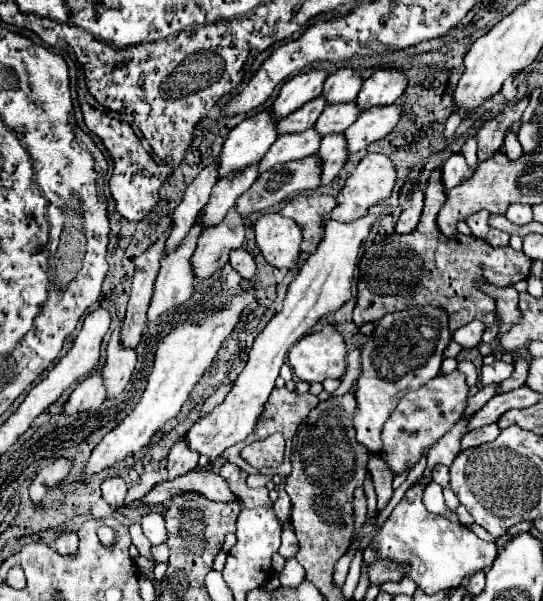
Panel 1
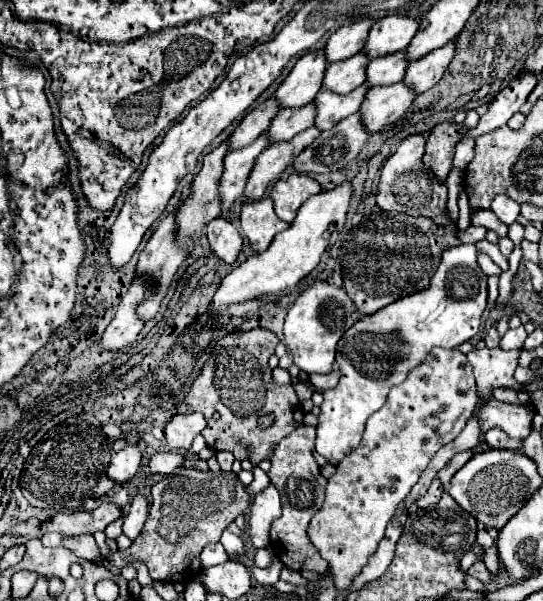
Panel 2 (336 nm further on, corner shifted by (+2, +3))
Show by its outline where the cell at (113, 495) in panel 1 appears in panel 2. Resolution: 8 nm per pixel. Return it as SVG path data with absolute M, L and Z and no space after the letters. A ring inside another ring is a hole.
M128 444L124 450L114 452L106 476L116 484L126 484L134 478L140 466L140 448L136 444Z

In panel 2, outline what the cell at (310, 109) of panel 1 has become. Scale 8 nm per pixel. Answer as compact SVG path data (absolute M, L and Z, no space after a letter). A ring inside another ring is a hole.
M360 52L344 62L332 64L326 68L322 88L330 90L334 94L348 94L360 84L364 84L364 70L368 66L368 58Z

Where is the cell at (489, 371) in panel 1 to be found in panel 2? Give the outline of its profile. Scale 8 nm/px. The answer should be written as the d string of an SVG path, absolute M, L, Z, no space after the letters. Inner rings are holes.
M520 326L520 328L516 328L516 330L508 330L504 336L502 336L502 340L500 340L500 348L502 350L520 350L522 348L522 344L524 344L524 340L526 340L526 330L524 330L524 326Z

